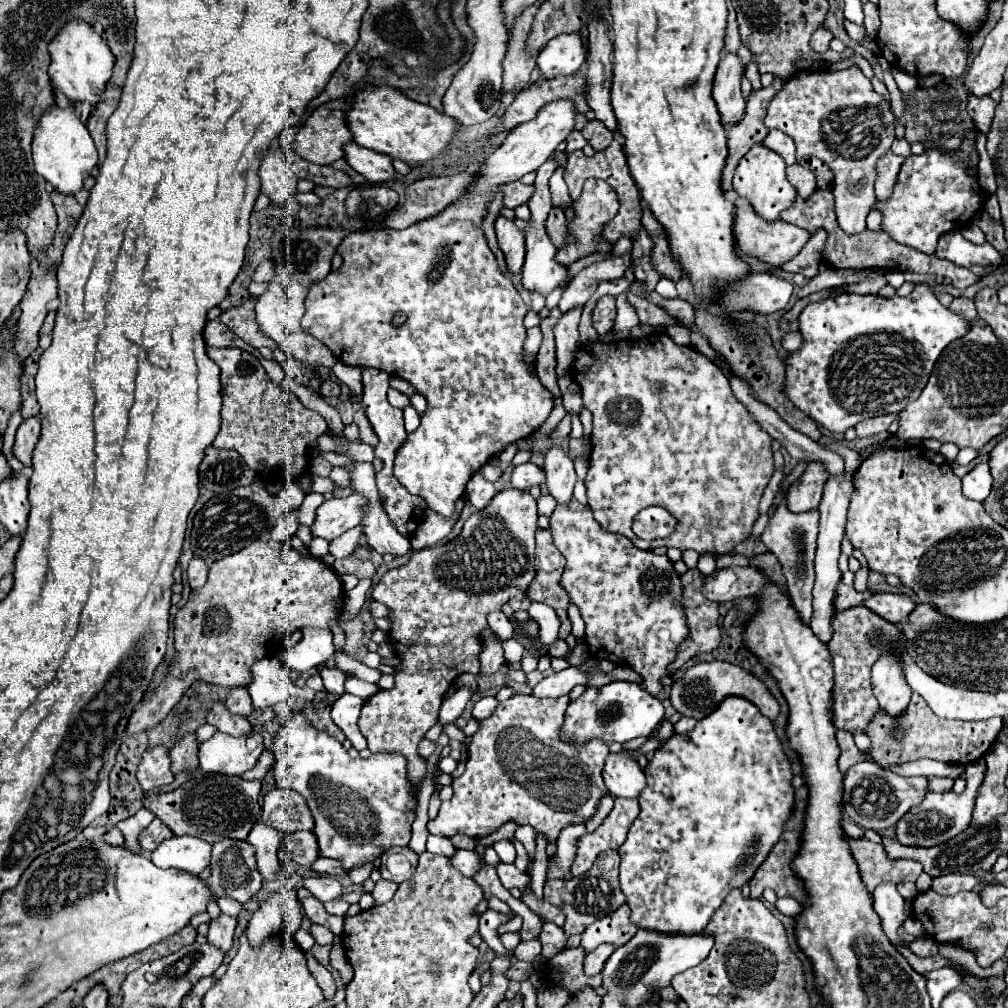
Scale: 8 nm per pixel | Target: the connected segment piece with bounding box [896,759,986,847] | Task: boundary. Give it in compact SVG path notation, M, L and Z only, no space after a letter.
M978 759L966 765L966 789L964 793L928 793L924 801L916 807L912 807L898 823L896 823L896 841L906 845L906 847L934 847L940 845L958 833L962 833L972 819L972 809L974 809L974 799L978 795L978 789L984 781L986 773L986 761Z

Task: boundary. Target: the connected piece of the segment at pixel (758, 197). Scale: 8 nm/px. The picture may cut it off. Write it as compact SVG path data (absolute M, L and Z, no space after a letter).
M754 145L738 163L736 173L734 173L734 191L740 197L746 197L752 207L756 209L756 213L760 217L764 217L766 221L776 221L780 219L780 213L788 207L792 207L794 199L796 199L796 189L788 183L786 179L786 163L784 159L774 153L772 149L764 147L764 145Z

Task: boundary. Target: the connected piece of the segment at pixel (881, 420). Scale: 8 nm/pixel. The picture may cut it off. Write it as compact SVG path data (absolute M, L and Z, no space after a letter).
M880 415L880 417L872 417L872 419L868 419L868 421L862 421L860 425L856 425L856 435L858 435L860 439L884 435L894 419L896 419L896 415Z

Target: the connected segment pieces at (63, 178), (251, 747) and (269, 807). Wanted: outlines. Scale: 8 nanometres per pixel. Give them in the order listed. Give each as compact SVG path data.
M56 103L50 105L50 109L46 109L40 115L40 121L36 123L34 137L32 137L32 159L34 159L36 173L42 175L48 183L52 183L54 189L66 195L80 191L84 179L90 175L92 167L96 167L98 163L94 141L86 125L74 113L74 109L76 109L74 103L70 103L66 109L58 107Z
M216 731L208 741L200 743L200 769L206 773L242 775L256 765L262 751L262 735L256 731L242 737Z
M272 789L264 797L262 821L282 833L294 833L300 829L312 829L312 813L298 793L288 789Z

